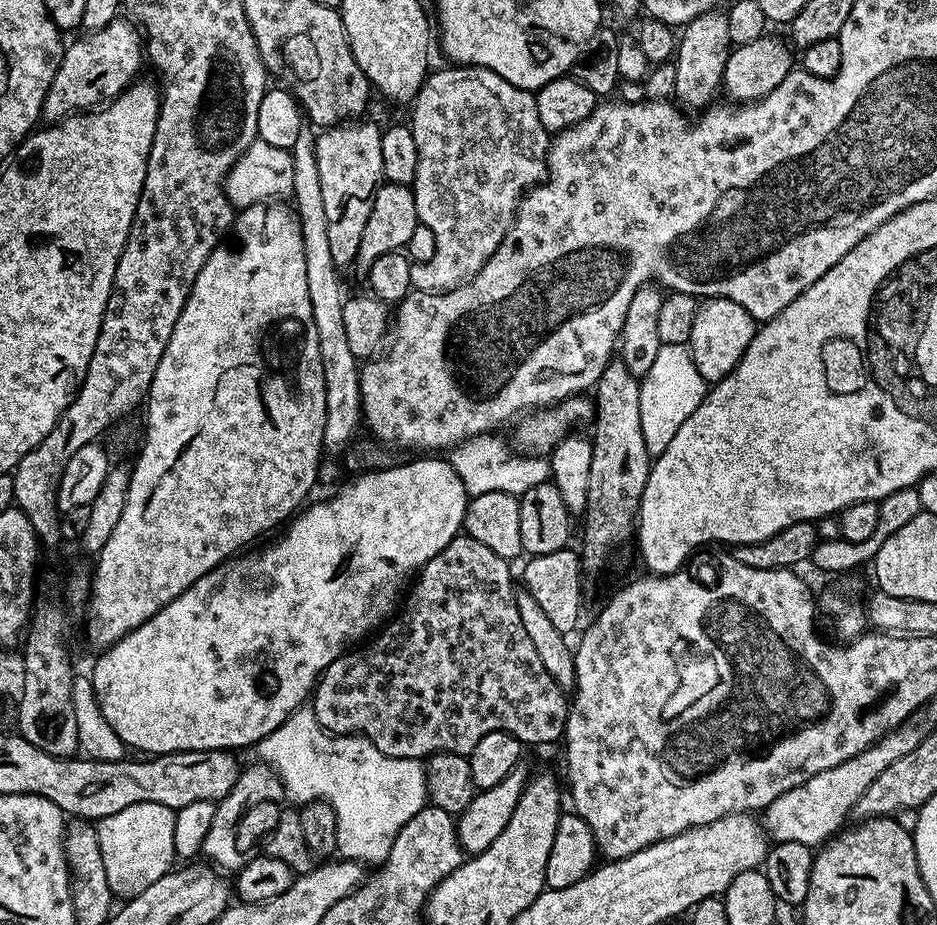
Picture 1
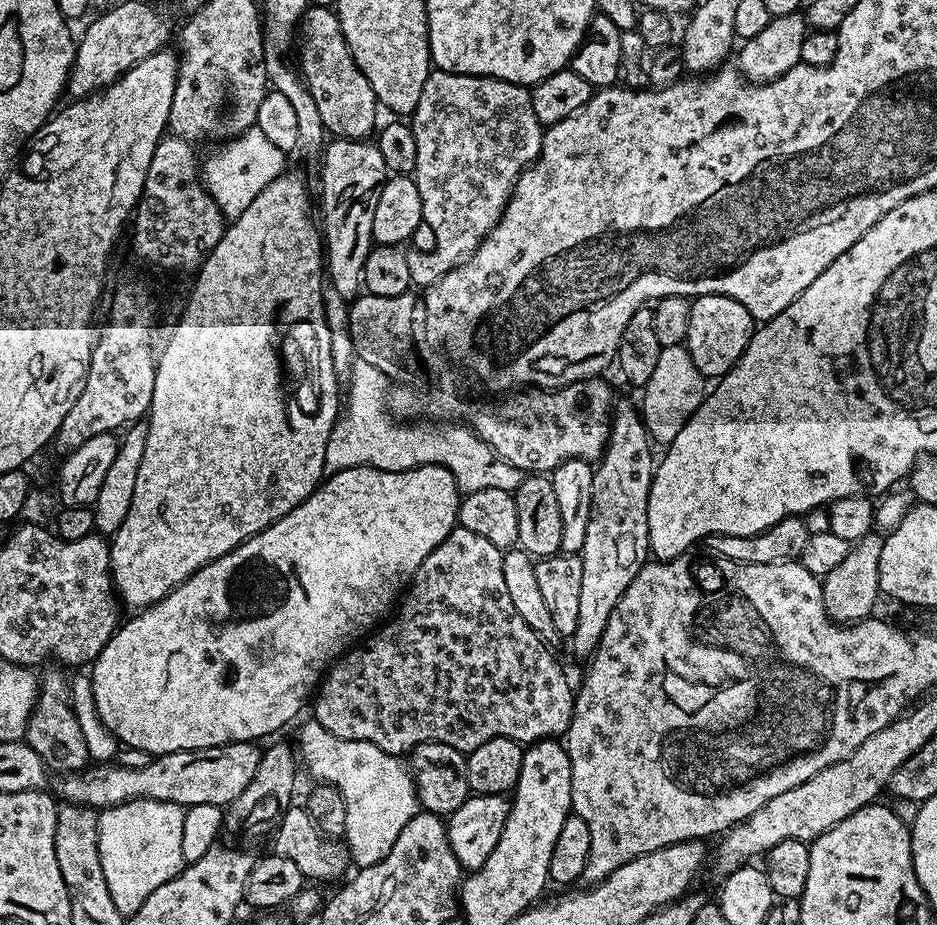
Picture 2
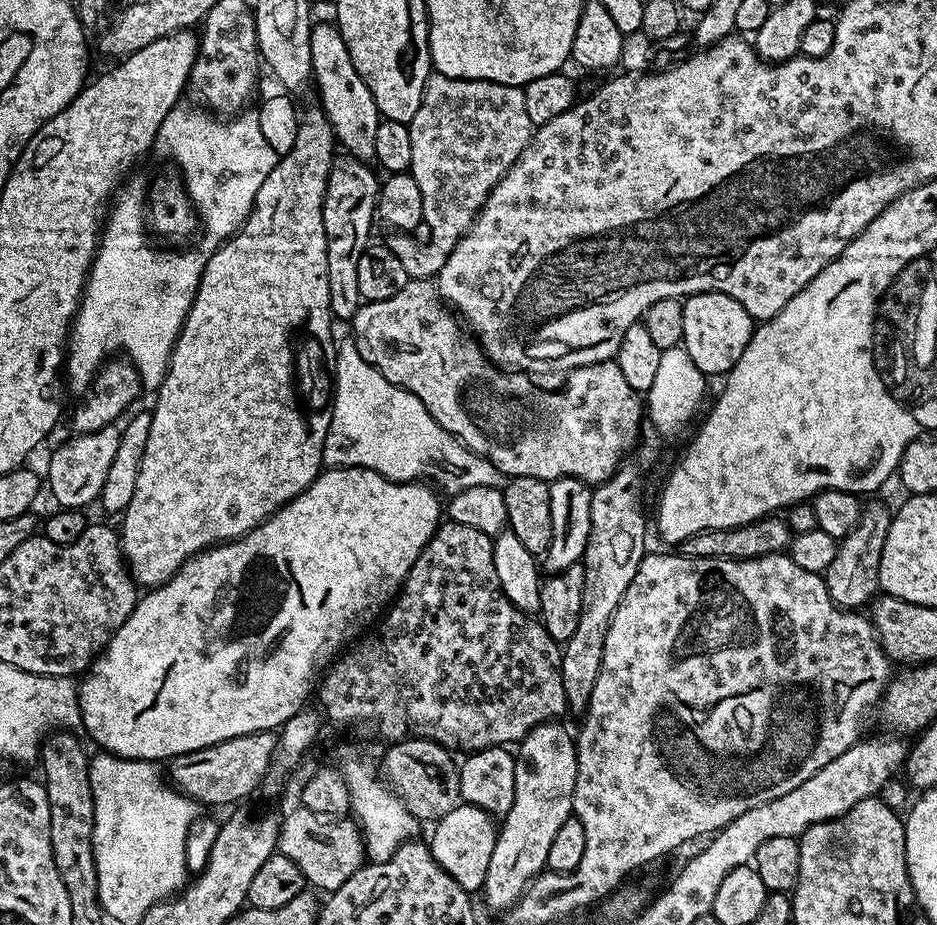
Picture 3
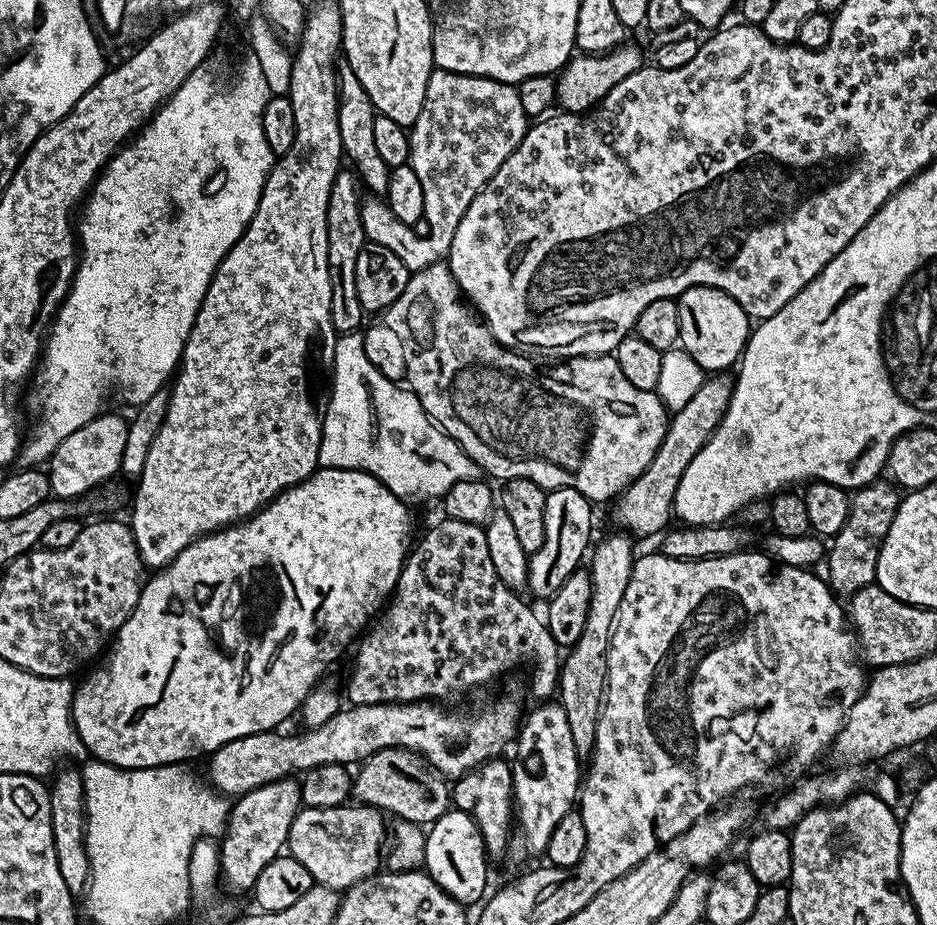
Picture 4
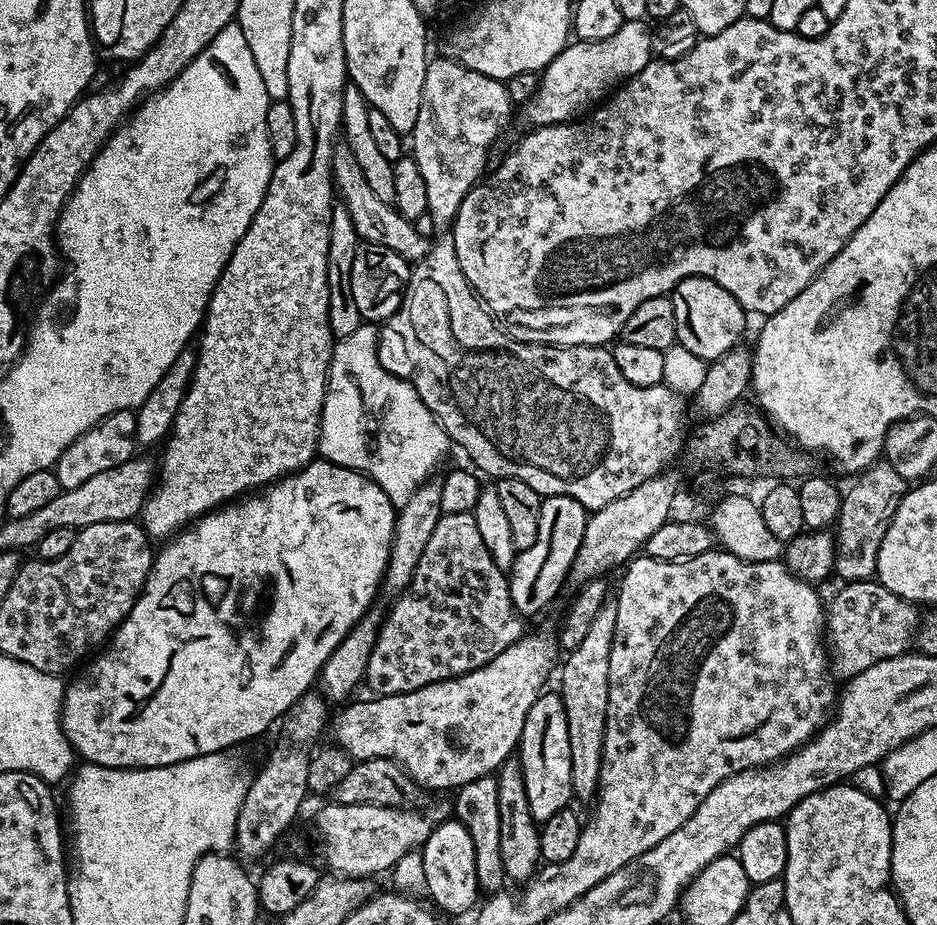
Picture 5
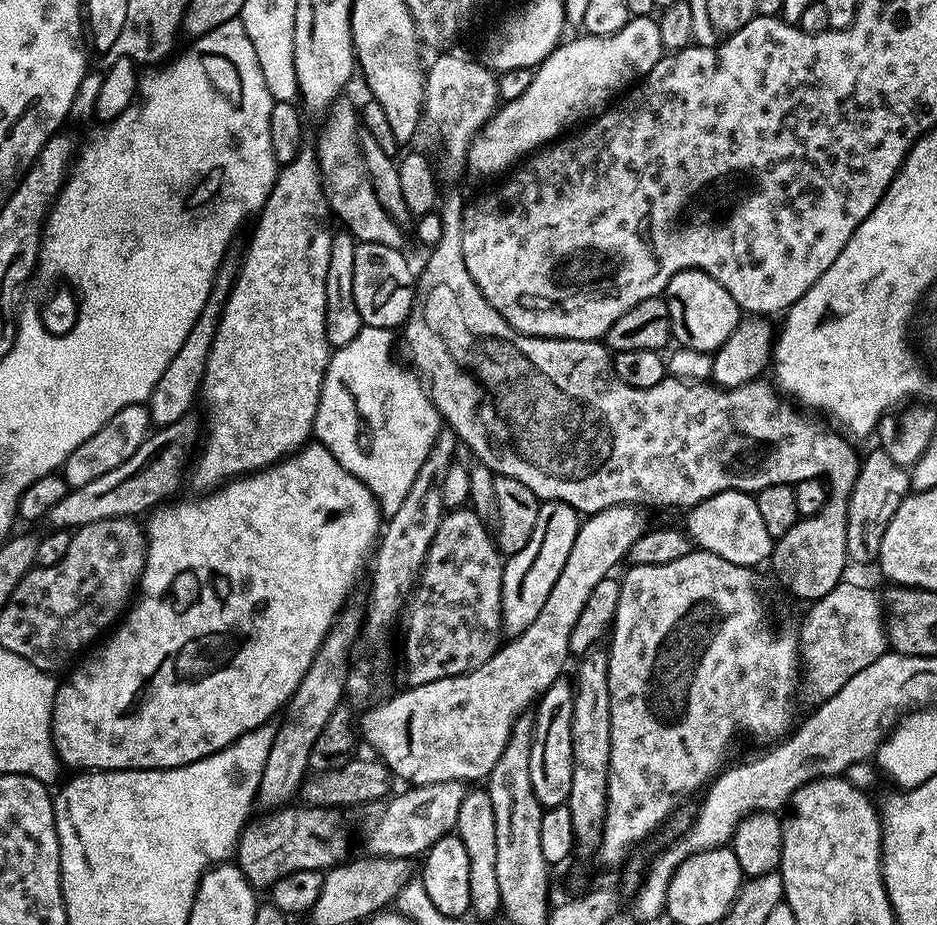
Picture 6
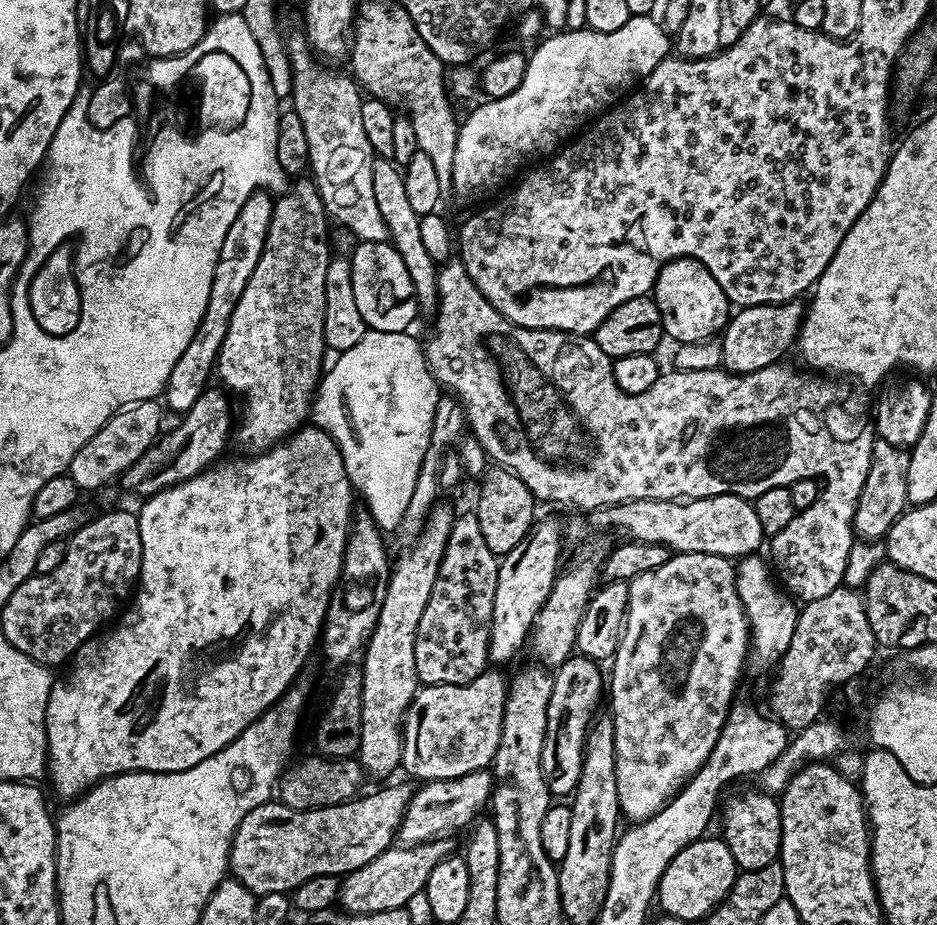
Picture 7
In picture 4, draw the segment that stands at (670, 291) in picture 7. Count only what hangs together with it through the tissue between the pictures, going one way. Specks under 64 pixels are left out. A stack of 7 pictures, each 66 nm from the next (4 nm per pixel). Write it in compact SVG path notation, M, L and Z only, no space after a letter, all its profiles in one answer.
M699 284L685 290L676 300L676 305L679 347L689 352L705 373L720 374L728 367L731 369L744 353L750 335L750 317L742 310L740 303L722 290Z

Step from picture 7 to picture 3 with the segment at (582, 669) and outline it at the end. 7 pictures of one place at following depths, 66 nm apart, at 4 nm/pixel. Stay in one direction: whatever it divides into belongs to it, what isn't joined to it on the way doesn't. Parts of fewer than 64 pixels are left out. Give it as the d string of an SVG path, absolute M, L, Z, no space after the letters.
M549 722L539 724L524 740L519 741L514 755L514 806L502 817L496 833L494 854L490 858L490 870L486 874L486 882L482 889L482 897L492 908L511 909L512 905L524 895L529 884L545 871L550 854L550 846L554 842L554 834L558 834L562 822L573 815L572 795L578 762L576 761L576 742L573 733L563 728L563 723Z

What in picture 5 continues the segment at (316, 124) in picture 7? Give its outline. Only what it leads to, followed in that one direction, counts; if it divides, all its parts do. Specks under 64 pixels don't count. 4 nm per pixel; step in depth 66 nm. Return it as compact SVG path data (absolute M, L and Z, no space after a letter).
M339 145L333 151L332 175L335 193L339 199L342 198L341 203L350 214L355 232L359 234L361 241L386 246L410 264L421 260L428 253L431 241L417 234L413 223L400 215L393 205L388 205L378 198L378 194L367 185L366 178L363 177L362 170L347 145Z

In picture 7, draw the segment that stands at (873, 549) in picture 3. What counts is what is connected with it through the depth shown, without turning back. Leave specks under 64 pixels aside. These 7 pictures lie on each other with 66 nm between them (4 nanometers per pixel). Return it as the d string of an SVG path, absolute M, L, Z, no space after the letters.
M876 438L872 441L870 474L858 494L857 512L854 514L855 535L861 541L883 541L898 517L903 516L908 503L908 475L910 455L905 449L890 446L890 442Z

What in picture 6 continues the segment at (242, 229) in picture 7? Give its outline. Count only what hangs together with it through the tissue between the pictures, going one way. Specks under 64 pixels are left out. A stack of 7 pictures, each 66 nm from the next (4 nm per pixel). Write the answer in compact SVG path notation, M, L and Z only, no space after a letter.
M229 254L220 263L220 267L216 270L216 280L212 283L212 292L206 298L206 306L202 306L202 314L198 314L198 322L190 326L190 334L186 334L186 342L182 342L182 350L178 350L178 354L174 354L174 359L170 361L170 366L162 370L162 378L158 378L158 386L154 386L146 402L148 413L156 428L165 428L189 415L193 411L192 403L195 400L197 403L201 395L206 362L210 358L210 346L214 346L214 334L218 330L220 315L224 304L228 301L232 284L236 281L238 260L234 256Z

